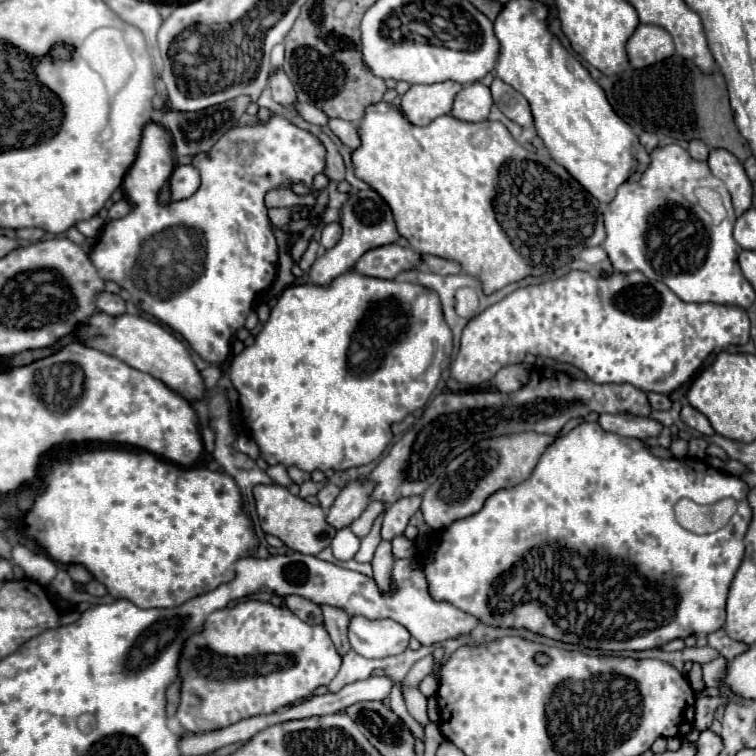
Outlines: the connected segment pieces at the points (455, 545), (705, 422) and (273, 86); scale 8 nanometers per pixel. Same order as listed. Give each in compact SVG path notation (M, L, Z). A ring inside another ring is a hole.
M581 423L575 429L571 429L567 435L561 439L555 439L545 453L541 455L537 467L533 469L531 477L525 479L523 483L511 487L511 489L501 489L493 493L483 509L471 517L459 519L451 523L447 529L443 529L431 547L433 551L433 563L423 563L423 571L429 581L429 593L437 601L449 601L451 605L459 607L461 611L475 615L487 625L493 627L525 627L533 633L563 641L563 643L575 643L583 645L589 649L605 649L605 651L627 651L627 649L655 649L661 647L673 639L685 639L689 635L699 635L699 633L713 633L723 627L725 623L725 599L727 591L731 585L731 579L735 571L741 565L743 559L743 537L751 525L751 505L747 503L749 495L749 485L743 483L739 477L733 477L733 499L739 503L737 513L733 519L707 535L697 535L687 529L683 529L673 515L673 505L681 497L681 487L669 489L667 485L667 459L659 459L651 455L643 441L631 439L631 437L619 437L615 433L603 431L597 423ZM573 553L579 553L585 559L573 559Z
M685 405L685 407L681 409L681 419L683 419L685 425L697 429L699 433L703 433L703 435L707 435L707 437L715 433L713 427L711 427L711 423L709 423L709 419L707 419L703 413L699 413L697 409L693 409L691 405Z
M281 67L271 71L269 89L271 89L273 99L275 99L277 103L281 103L281 105L293 109L293 101L297 99L297 97L295 97L295 89L293 89L293 83L289 81L289 77L283 73Z

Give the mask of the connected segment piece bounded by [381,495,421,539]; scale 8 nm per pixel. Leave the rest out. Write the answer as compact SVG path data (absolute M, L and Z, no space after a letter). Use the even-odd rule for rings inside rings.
M409 497L409 499L399 499L397 503L389 505L383 517L383 529L381 535L383 539L393 539L397 535L403 535L409 519L419 511L421 507L421 497Z

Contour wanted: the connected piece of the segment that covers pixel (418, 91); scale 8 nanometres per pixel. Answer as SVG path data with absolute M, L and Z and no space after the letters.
M445 81L433 85L411 85L401 97L401 111L413 125L429 125L433 119L451 111L455 95L461 91L459 83Z

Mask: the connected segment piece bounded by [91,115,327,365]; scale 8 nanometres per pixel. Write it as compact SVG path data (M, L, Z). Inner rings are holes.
M273 115L265 123L234 127L207 153L193 157L193 165L201 173L199 189L189 199L160 205L159 189L175 167L163 137L163 127L157 123L145 125L137 159L121 185L125 199L131 203L131 211L105 225L91 253L91 261L101 279L115 281L119 287L127 289L139 309L181 333L201 359L225 365L231 353L231 339L243 327L257 295L261 295L277 275L279 247L263 199L267 191L285 189L295 183L305 183L311 189L313 177L325 171L327 151L321 139L311 131L279 115ZM153 235L165 235L167 239L167 277L165 283L161 283L161 279L155 283L155 291L151 291L149 285L145 289L145 283L137 283L139 277L135 271L141 259L147 261L147 267L153 261L153 257L143 257L143 247L157 249L157 245L145 245ZM129 271L133 281L129 279Z

